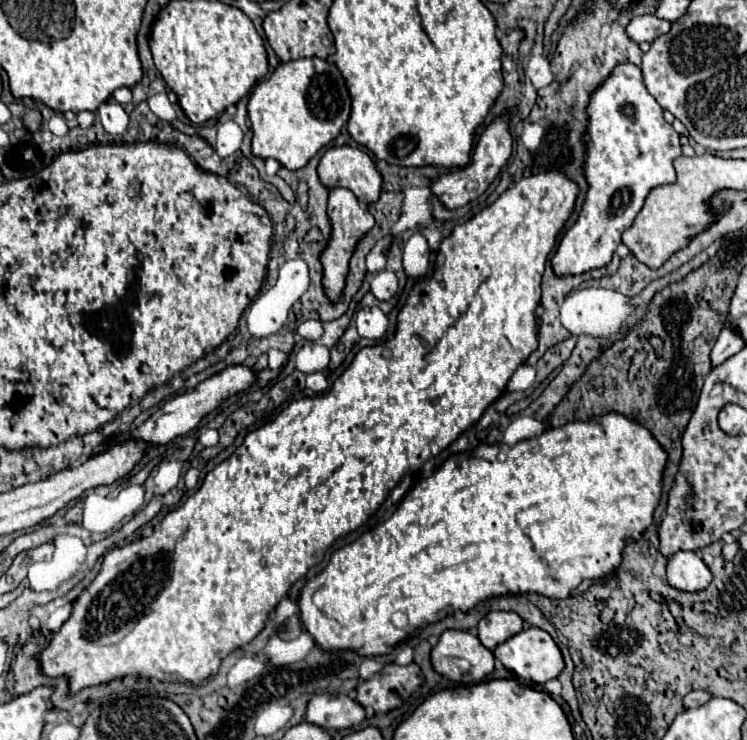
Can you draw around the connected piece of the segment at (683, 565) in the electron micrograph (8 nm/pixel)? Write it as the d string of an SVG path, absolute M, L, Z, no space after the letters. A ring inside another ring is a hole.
M676 552L668 558L668 584L684 592L704 590L712 582L712 572L696 552Z

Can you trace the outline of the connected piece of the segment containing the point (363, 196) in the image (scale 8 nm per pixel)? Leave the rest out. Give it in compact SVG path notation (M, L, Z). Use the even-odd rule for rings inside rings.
M328 148L320 160L318 176L326 188L348 188L364 204L372 204L382 192L382 174L368 152L360 148Z

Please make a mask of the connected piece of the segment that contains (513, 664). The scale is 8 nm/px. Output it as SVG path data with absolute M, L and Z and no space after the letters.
M526 628L522 632L518 632L516 636L512 636L510 640L506 640L504 644L496 646L494 650L496 660L500 660L510 672L514 672L514 676L522 678L522 680L530 680L534 684L544 684L552 678L556 678L562 670L564 670L564 660L560 654L560 648L556 646L556 642L550 638L550 634L542 632L540 628Z

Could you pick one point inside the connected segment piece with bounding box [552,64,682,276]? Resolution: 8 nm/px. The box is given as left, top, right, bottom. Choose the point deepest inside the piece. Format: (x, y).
(631, 148)

